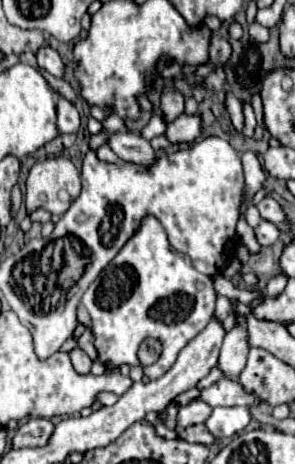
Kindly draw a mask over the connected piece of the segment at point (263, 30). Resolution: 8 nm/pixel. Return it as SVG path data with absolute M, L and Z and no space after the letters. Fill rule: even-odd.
M256 21L250 25L249 35L251 39L259 41L259 43L265 43L265 39L269 39L269 31L267 31L267 27L259 25Z

